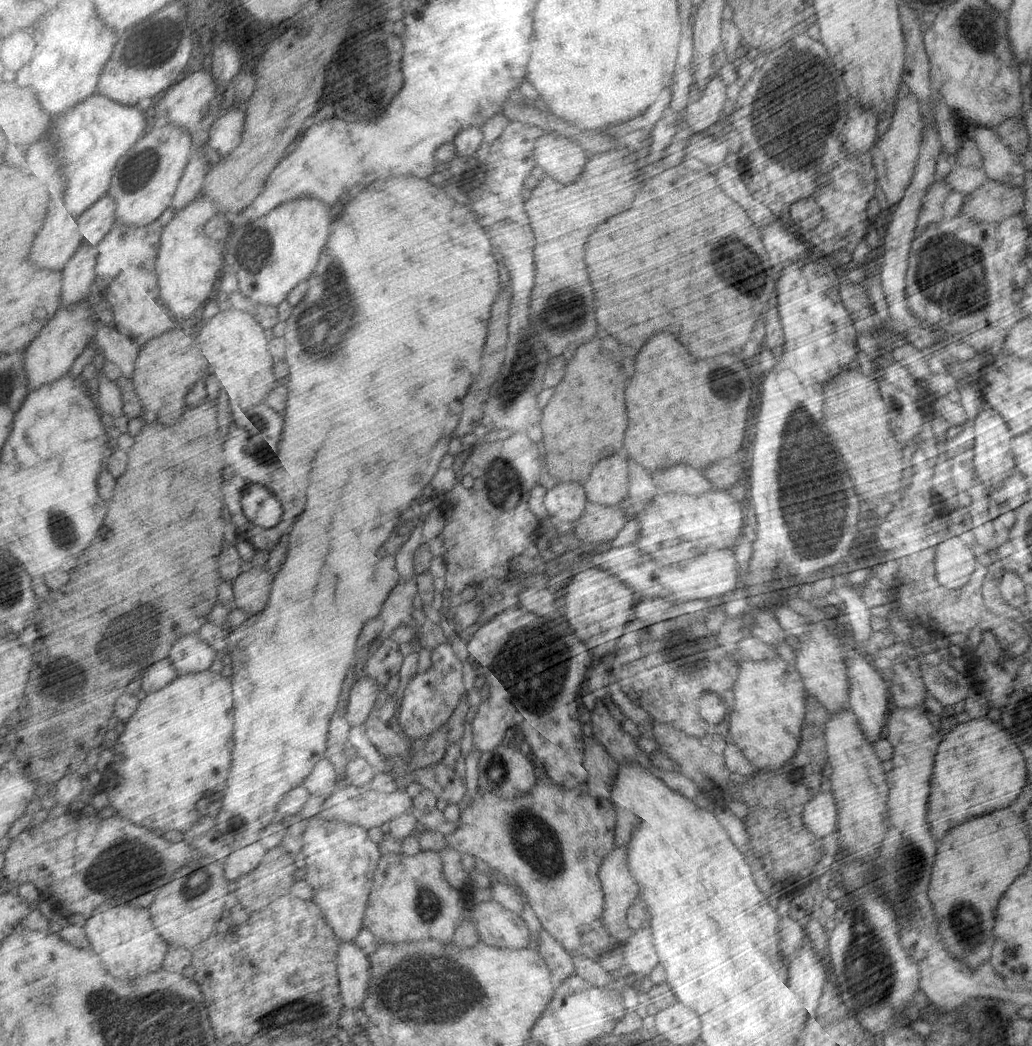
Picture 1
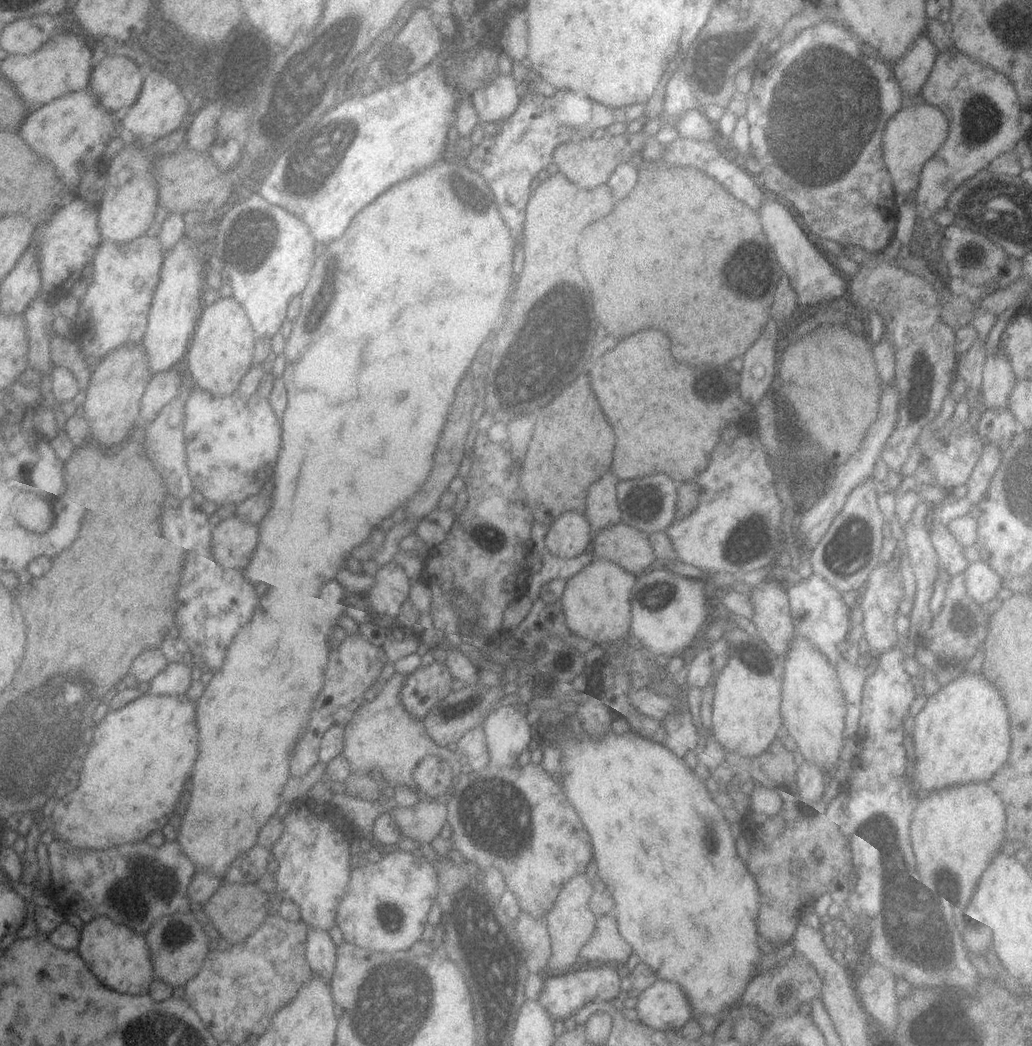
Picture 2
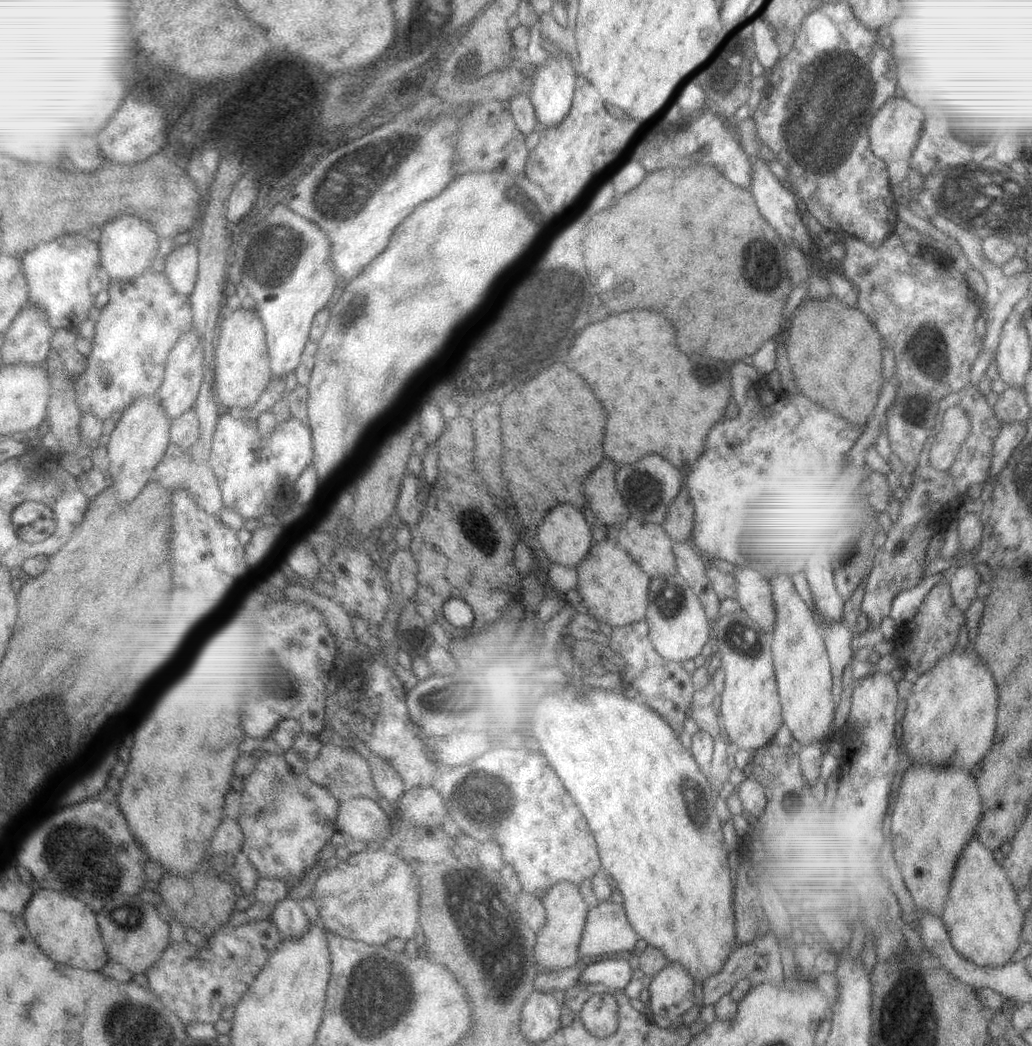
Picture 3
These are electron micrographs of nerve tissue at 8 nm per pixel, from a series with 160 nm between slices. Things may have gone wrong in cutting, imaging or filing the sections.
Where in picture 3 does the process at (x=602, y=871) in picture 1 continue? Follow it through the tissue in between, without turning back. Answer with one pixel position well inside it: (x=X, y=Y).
(x=556, y=945)

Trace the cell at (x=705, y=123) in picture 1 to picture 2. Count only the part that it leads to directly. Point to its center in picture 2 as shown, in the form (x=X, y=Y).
(x=679, y=96)

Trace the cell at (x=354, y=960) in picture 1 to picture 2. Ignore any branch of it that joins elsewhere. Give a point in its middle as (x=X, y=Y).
(x=320, y=951)

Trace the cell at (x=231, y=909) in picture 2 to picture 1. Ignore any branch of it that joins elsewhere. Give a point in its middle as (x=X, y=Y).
(x=271, y=880)

